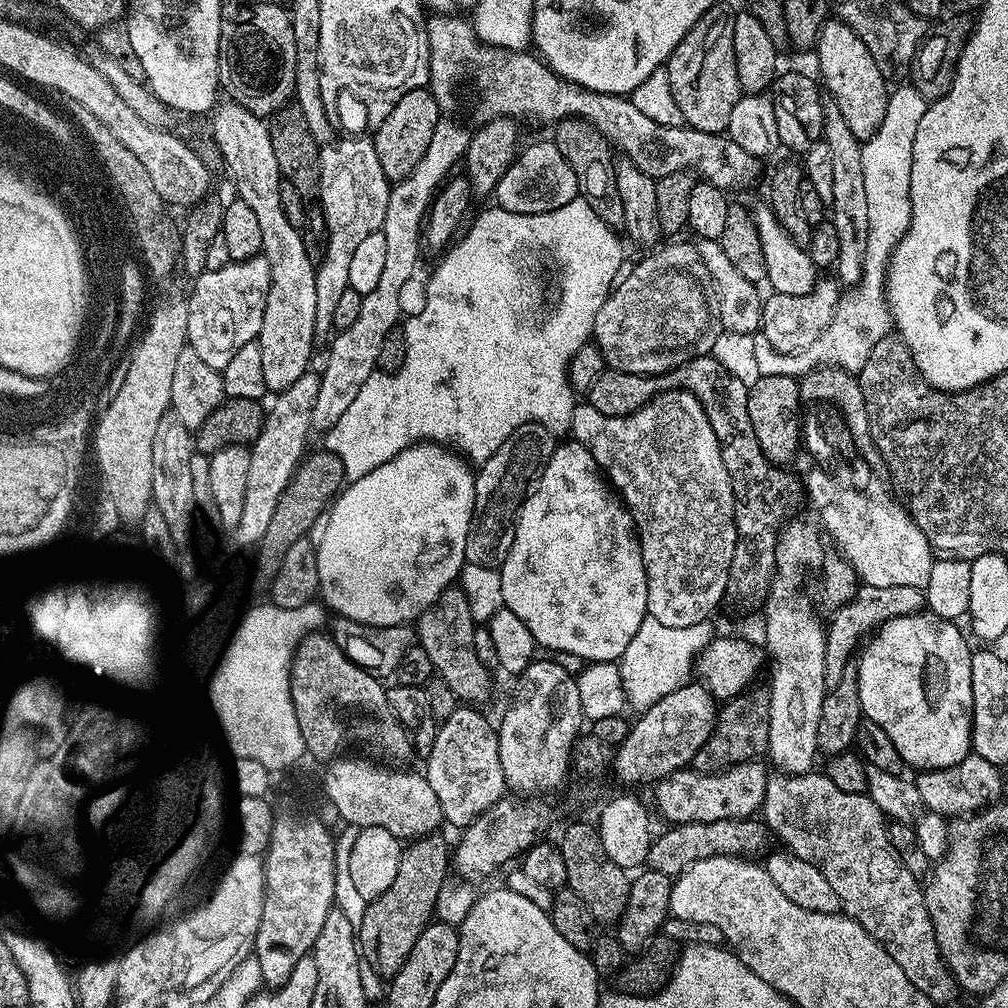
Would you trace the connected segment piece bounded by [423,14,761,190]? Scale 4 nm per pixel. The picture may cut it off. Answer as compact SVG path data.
M432 14L429 17L423 25L424 35L428 37L426 87L436 99L441 113L456 114L452 112L465 108L480 126L499 116L517 122L541 120L549 126L567 116L579 116L581 120L589 120L613 149L621 148L623 159L638 166L642 174L655 181L666 174L689 171L701 181L733 190L754 183L760 176L761 161L742 150L742 146L729 140L727 135L687 126L660 125L642 114L628 96L602 94L561 80L531 51L508 52L505 48L491 48L478 38L467 19L459 20L456 14Z

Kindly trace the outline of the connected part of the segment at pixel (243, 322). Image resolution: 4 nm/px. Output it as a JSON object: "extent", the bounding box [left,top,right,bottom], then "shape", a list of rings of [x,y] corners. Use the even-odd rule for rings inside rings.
{"extent":[188,254,270,370],"shape":[[[263,254],[251,256],[248,260],[233,260],[222,270],[210,270],[195,277],[192,296],[188,301],[188,344],[206,362],[206,366],[222,370],[242,346],[253,343],[262,330],[262,314],[266,310],[267,294],[270,290],[270,266]]]}

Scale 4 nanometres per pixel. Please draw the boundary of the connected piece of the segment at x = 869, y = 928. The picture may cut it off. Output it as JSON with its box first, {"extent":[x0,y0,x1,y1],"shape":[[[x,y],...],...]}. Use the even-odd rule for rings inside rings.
{"extent":[762,770,958,1006],"shape":[[[813,770],[801,776],[787,774],[769,775],[766,782],[766,798],[762,809],[762,820],[767,831],[776,836],[784,844],[789,844],[791,855],[802,858],[822,870],[826,874],[826,882],[838,894],[843,915],[862,925],[867,932],[906,970],[906,978],[926,994],[938,1006],[944,1006],[958,993],[956,979],[940,957],[938,942],[934,938],[934,926],[930,922],[930,914],[924,905],[922,884],[914,874],[906,870],[899,860],[889,836],[889,821],[884,812],[874,806],[874,802],[866,794],[846,794],[830,782],[823,771]]]}

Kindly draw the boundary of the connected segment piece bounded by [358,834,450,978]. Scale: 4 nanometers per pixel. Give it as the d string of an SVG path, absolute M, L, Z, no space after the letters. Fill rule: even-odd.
M440 834L422 836L401 851L394 886L369 903L365 918L358 927L358 943L361 957L367 957L382 977L396 977L410 950L414 950L422 930L433 923L440 892L448 880L448 868L450 872L450 844L448 848Z

